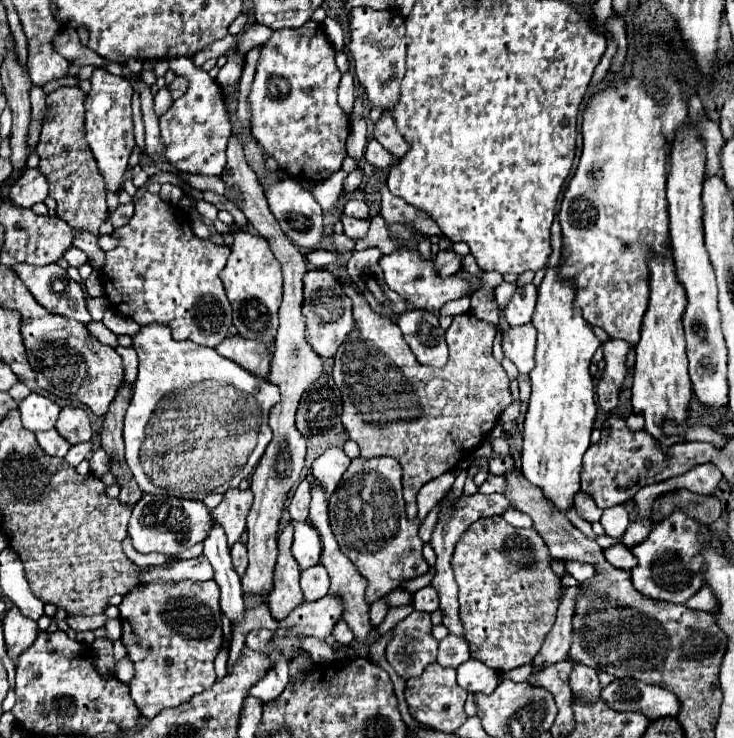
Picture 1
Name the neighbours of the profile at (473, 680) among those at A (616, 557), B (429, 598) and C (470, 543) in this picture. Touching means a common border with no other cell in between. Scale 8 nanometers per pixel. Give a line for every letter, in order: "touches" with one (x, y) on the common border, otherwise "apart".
A: apart
B: apart
C: touches (485, 664)

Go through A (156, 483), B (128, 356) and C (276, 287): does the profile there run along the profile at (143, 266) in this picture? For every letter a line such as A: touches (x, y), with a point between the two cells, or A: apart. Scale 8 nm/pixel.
A: touches (175, 338)
B: apart
C: touches (224, 285)

